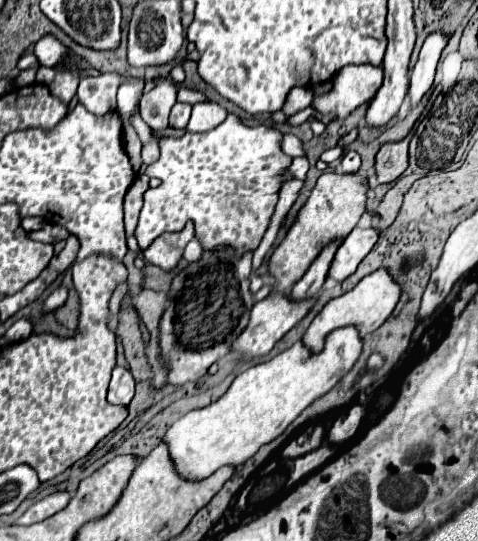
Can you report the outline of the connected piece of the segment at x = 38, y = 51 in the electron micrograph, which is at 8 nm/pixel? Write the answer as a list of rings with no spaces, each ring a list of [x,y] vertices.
[[[42,37],[34,45],[34,55],[38,57],[40,65],[44,65],[44,67],[60,67],[70,57],[68,49],[64,45],[60,45],[60,41],[56,41],[56,37]]]

